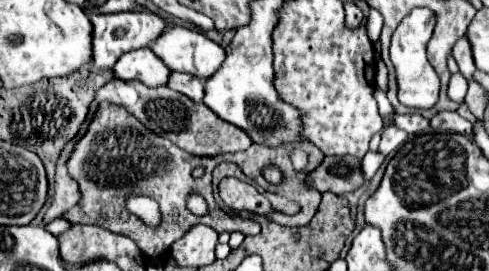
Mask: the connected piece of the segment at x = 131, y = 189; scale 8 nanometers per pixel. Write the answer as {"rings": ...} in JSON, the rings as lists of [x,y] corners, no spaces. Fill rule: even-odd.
{"rings":[[[102,101],[98,105],[84,137],[80,137],[76,141],[76,147],[68,157],[68,163],[66,163],[68,173],[72,175],[72,179],[76,179],[76,183],[80,187],[80,203],[76,207],[68,209],[62,217],[70,223],[92,223],[92,225],[100,225],[104,229],[110,229],[118,235],[130,237],[132,241],[136,241],[136,245],[146,255],[164,255],[168,251],[168,247],[172,245],[172,241],[178,241],[180,235],[184,235],[192,227],[192,223],[204,223],[204,225],[216,229],[218,233],[240,231],[244,235],[257,235],[261,231],[258,222],[250,218],[234,217],[234,215],[222,213],[216,207],[216,201],[210,193],[212,169],[216,165],[220,165],[222,161],[236,163],[242,169],[242,173],[248,175],[250,179],[258,181],[260,187],[296,201],[300,205],[300,211],[292,217],[292,219],[296,219],[296,223],[288,223],[288,225],[294,225],[294,227],[305,226],[318,211],[320,193],[314,191],[314,189],[306,189],[300,183],[298,185],[294,183],[294,167],[288,159],[288,149],[284,145],[264,147],[260,143],[254,143],[254,145],[250,145],[250,149],[240,151],[240,153],[232,153],[232,155],[194,157],[186,151],[180,151],[168,139],[162,139],[162,137],[150,133],[124,107]],[[264,165],[278,165],[284,171],[288,181],[282,183],[282,185],[266,183],[260,175],[260,169]],[[196,167],[204,169],[202,177],[192,175]],[[190,191],[198,191],[208,201],[210,213],[206,217],[196,217],[186,209],[186,195]],[[130,195],[148,195],[148,197],[152,197],[160,205],[160,215],[162,215],[160,225],[150,227],[144,221],[140,221],[136,215],[128,213],[124,209],[124,201]]]}

